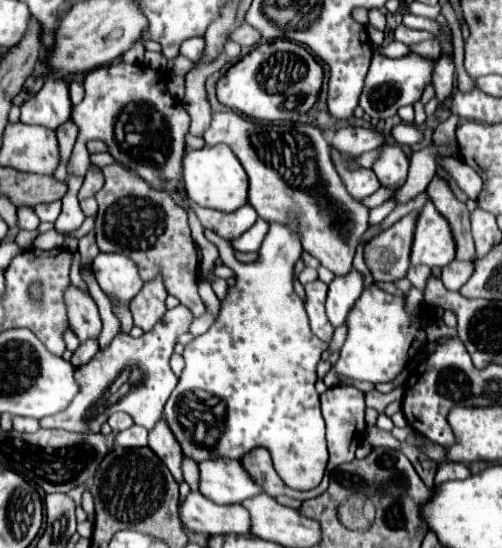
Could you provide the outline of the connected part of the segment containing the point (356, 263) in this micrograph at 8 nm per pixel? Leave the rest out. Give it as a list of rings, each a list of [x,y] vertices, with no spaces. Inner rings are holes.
[[[360,244],[357,247],[356,254],[353,260],[353,266],[364,277],[364,287],[367,287],[373,284],[375,281],[371,275],[370,270],[365,264],[364,254],[363,254],[364,246],[365,244]]]

